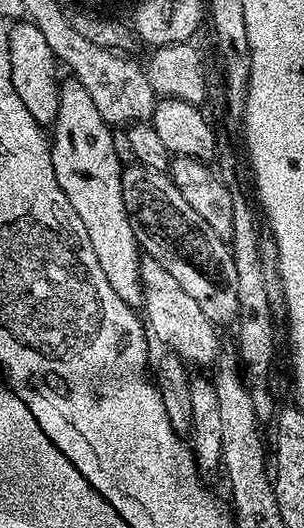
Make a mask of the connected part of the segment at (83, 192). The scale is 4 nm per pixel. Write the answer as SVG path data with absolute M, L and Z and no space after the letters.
M74 77L64 78L59 85L57 117L49 131L53 173L57 177L57 185L61 185L61 193L65 193L69 205L73 205L73 213L81 217L81 225L85 225L85 233L89 233L89 245L93 245L93 253L97 253L97 261L101 265L101 273L105 273L105 281L113 285L113 291L117 293L117 297L121 297L121 301L138 308L143 301L139 276L141 248L135 240L135 230L129 221L129 213L125 213L125 197L121 197L124 164L119 163L119 151L115 148L111 131L112 128L103 120L101 113L97 113L97 105L93 105L93 97L89 97L85 85L81 85Z

